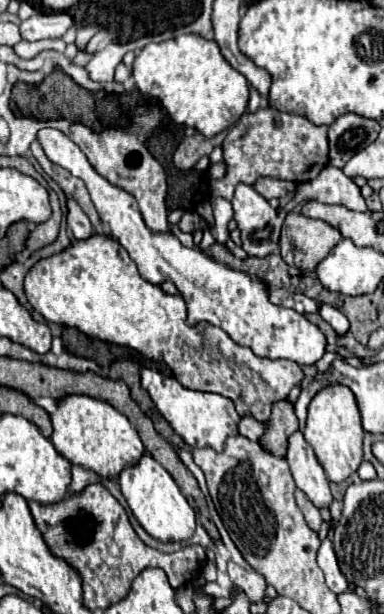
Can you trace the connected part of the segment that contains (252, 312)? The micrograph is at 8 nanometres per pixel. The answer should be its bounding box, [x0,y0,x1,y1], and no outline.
[39,129,327,365]

